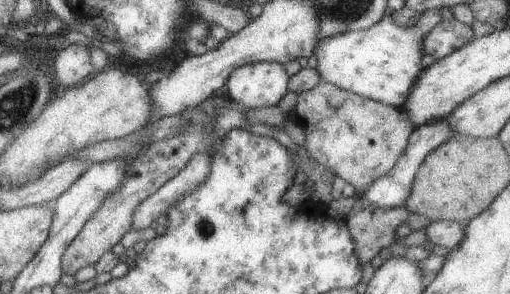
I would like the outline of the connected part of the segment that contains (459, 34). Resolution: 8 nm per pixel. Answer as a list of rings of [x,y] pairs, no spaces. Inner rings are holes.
[[[447,19],[433,27],[423,41],[423,51],[436,60],[442,59],[457,49],[467,45],[474,37],[471,26],[464,25],[457,19]]]

